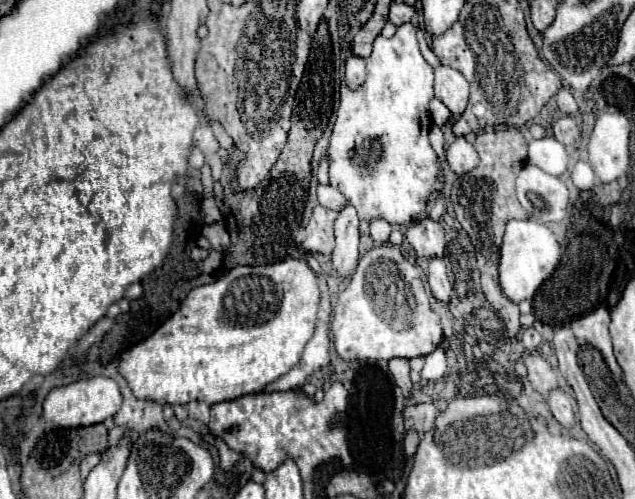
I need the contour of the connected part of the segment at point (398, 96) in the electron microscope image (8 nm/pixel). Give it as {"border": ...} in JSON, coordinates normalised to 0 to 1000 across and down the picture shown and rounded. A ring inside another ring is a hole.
{"border":[[[650,46],[628,50],[625,66],[613,78],[597,70],[575,130],[578,158],[562,182],[537,174],[537,210],[515,299],[518,371],[546,395],[569,439],[606,439],[616,451],[644,451],[669,427],[679,387],[698,379],[698,363],[691,359],[691,347],[698,343],[694,319],[676,287],[679,234],[672,210],[682,194],[682,134],[660,102],[657,58]]]}

